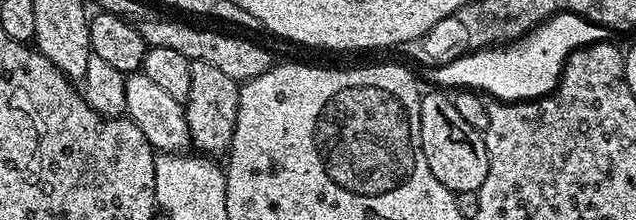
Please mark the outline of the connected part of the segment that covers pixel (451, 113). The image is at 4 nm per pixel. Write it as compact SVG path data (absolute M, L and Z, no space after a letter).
M430 91L423 93L420 108L421 145L428 166L436 180L451 192L475 192L488 174L485 137L460 117L453 99L447 93Z

